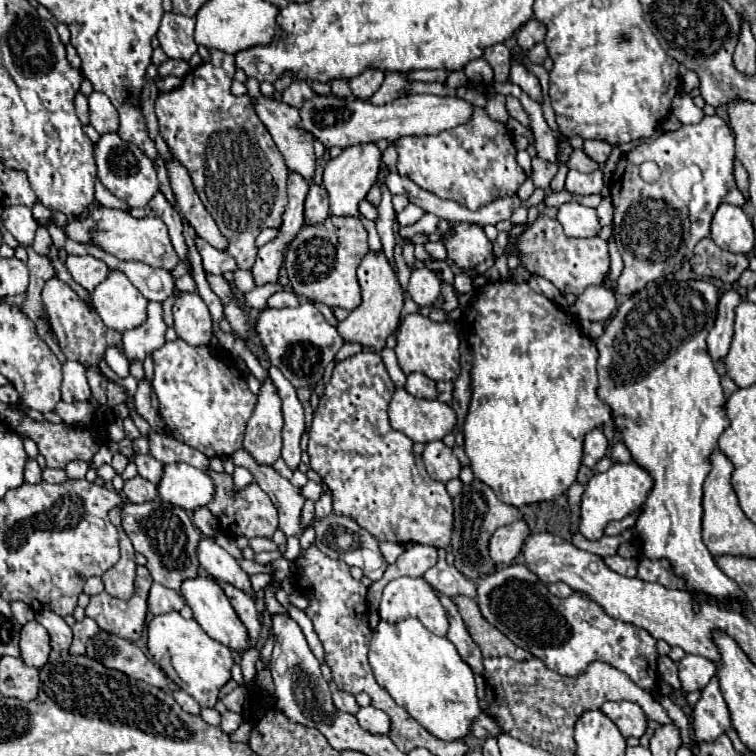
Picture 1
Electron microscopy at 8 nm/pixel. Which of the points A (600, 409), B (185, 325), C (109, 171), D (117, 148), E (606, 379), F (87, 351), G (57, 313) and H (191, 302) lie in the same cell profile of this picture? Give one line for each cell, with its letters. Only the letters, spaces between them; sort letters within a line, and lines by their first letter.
A
B H
C D
E
F G

